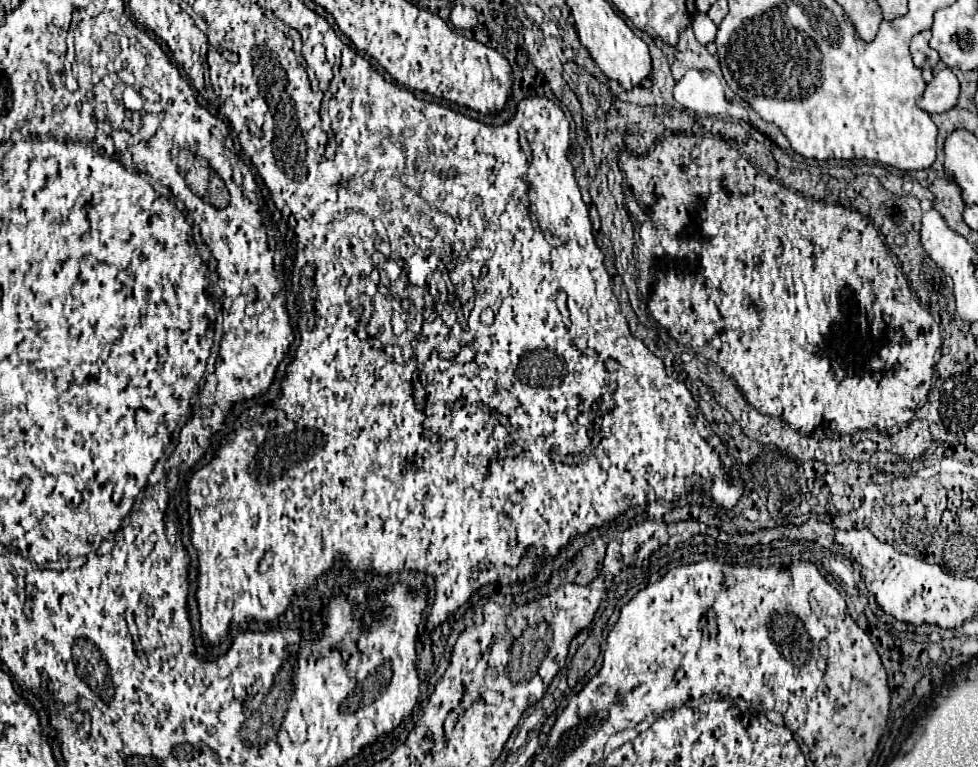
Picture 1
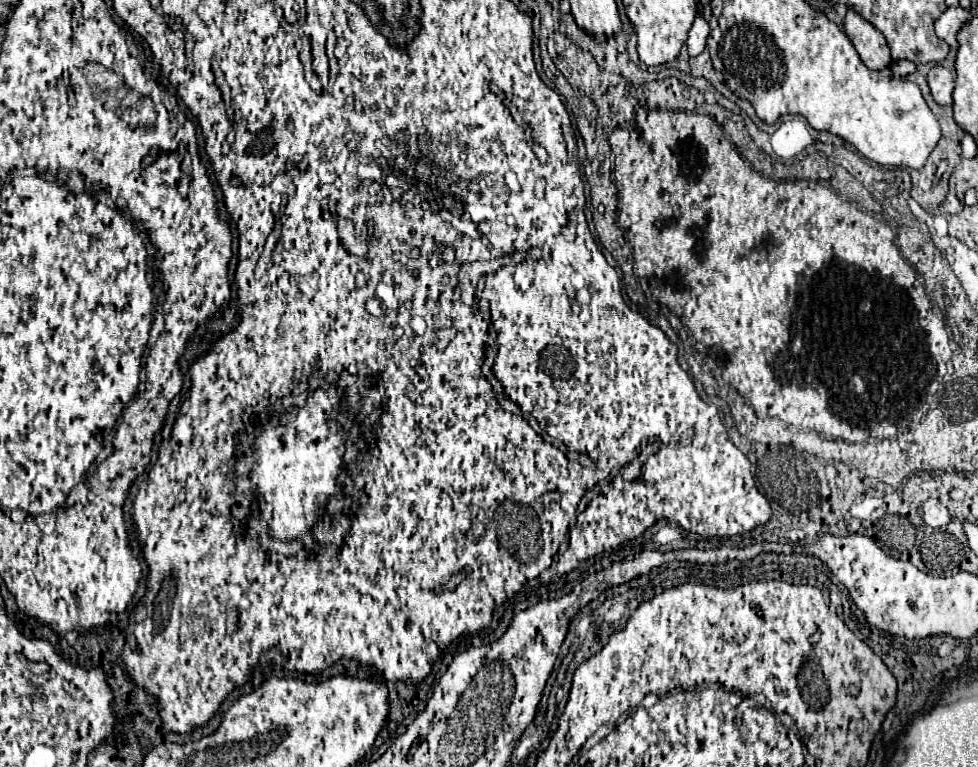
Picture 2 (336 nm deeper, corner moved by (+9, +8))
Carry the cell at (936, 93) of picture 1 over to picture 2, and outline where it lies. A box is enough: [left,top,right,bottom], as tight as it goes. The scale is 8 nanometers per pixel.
[928,66,954,104]

